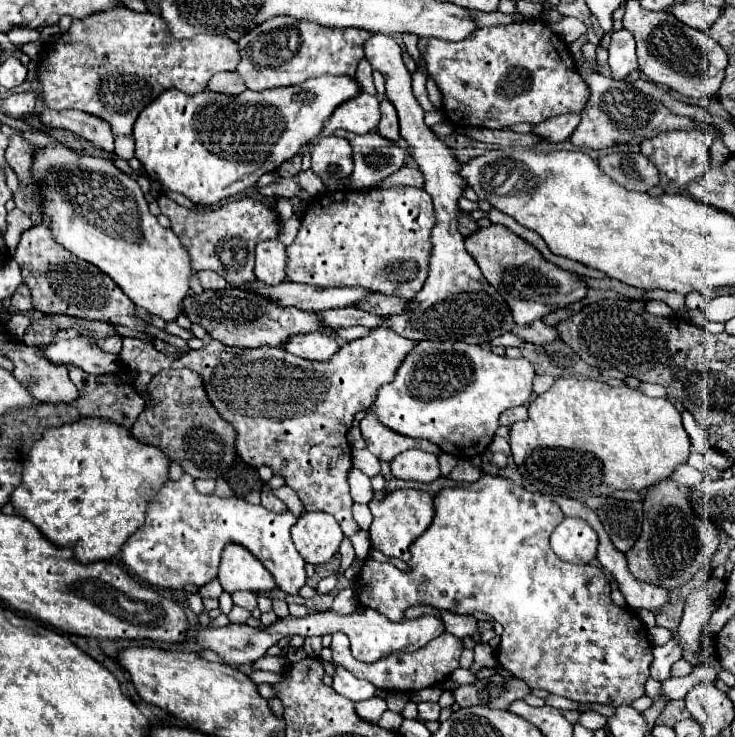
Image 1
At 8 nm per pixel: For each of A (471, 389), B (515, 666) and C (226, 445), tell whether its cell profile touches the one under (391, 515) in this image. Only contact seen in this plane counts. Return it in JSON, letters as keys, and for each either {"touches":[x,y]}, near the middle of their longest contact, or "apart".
{"A":"apart","B":{"touches":[424,530]},"C":"apart"}

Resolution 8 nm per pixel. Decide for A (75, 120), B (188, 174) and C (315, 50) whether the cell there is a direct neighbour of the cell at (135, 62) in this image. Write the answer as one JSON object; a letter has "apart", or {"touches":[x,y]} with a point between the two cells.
{"A":{"touches":[87,113]},"B":{"touches":[158,96]},"C":{"touches":[239,55]}}

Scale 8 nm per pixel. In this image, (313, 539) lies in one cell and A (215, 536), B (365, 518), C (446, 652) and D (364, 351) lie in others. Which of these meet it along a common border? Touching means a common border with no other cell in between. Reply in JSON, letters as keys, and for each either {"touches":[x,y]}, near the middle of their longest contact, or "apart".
{"A":{"touches":[293,543]},"B":"apart","C":"apart","D":{"touches":[330,515]}}

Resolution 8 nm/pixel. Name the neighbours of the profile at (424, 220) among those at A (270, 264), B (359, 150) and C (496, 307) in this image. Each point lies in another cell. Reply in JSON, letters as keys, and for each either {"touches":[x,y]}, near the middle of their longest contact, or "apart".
{"A":{"touches":[287,261]},"B":{"touches":[362,190]},"C":{"touches":[430,241]}}

